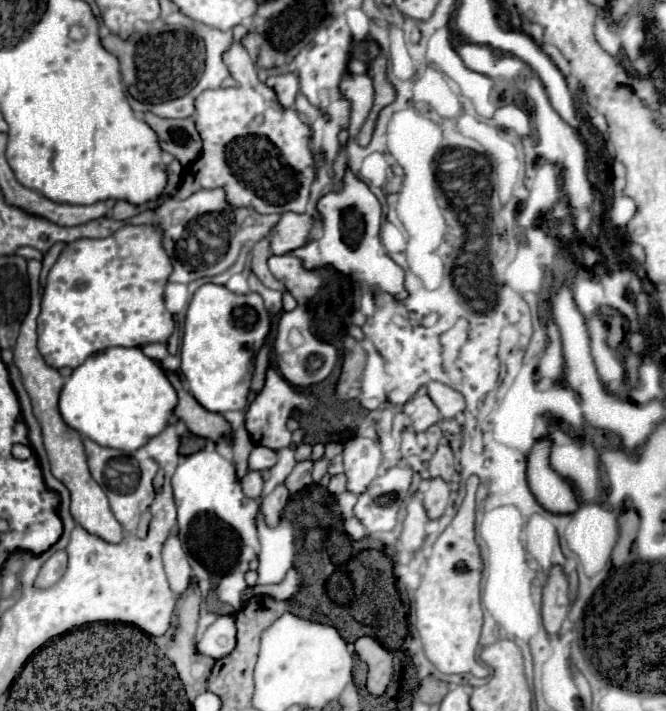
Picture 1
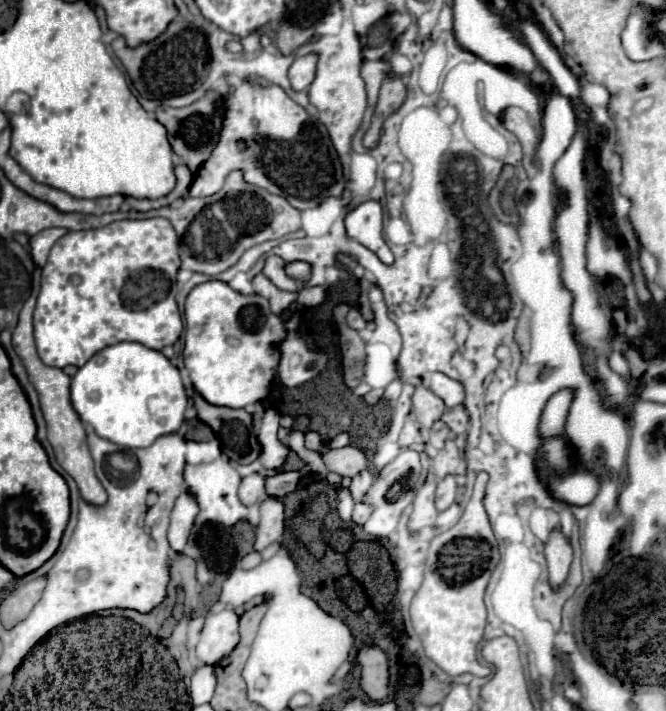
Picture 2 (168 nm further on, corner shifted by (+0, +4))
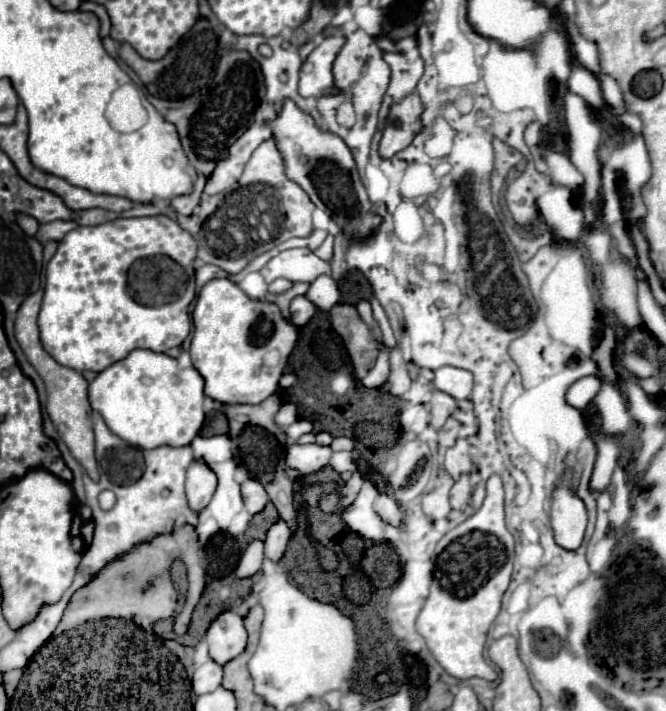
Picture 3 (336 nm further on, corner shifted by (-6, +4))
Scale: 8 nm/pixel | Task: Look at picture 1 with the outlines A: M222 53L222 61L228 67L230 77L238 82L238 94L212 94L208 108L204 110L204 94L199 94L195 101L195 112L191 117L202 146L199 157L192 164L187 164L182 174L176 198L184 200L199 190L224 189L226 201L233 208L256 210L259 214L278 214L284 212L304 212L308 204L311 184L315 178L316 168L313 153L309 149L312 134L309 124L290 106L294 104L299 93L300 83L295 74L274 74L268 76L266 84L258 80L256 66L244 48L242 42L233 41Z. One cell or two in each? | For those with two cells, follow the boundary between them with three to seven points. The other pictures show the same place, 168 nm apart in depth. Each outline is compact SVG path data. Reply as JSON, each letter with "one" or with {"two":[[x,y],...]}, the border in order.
{"A":{"two":[[265,85],[272,90],[276,99],[283,107],[289,108]]}}

